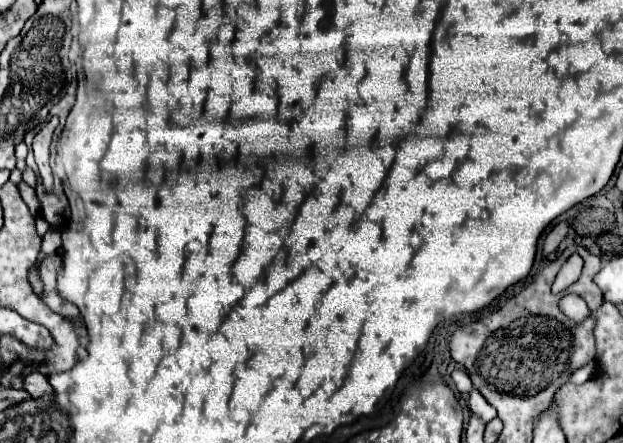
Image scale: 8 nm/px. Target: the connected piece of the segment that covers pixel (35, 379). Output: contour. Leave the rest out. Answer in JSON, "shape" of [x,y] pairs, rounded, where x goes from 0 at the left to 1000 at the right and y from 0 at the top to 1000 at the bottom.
{"shape":[[[48,842],[42,856],[39,856],[39,878],[48,887],[51,901],[64,901],[71,892],[87,892],[87,878],[83,869],[77,865],[77,851],[71,851],[67,842]]]}

